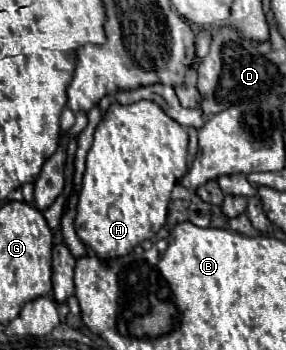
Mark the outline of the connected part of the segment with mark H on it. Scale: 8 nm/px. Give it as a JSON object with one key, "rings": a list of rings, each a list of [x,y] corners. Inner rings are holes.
{"rings":[[[141,99],[131,105],[111,103],[95,129],[93,145],[85,159],[85,175],[77,205],[75,229],[79,239],[89,245],[99,259],[115,259],[127,255],[137,243],[151,239],[165,223],[167,205],[175,183],[187,173],[187,147],[189,137],[185,127],[167,117],[159,105]]]}

